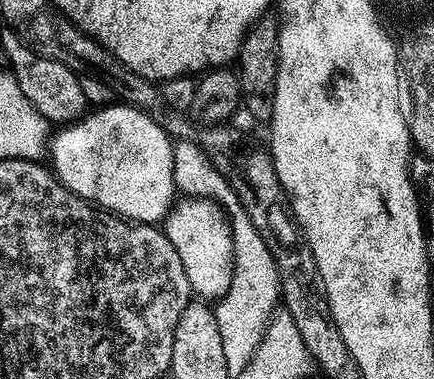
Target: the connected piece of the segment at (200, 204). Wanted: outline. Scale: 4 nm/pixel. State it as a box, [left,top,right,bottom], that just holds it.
[164,197,233,300]

